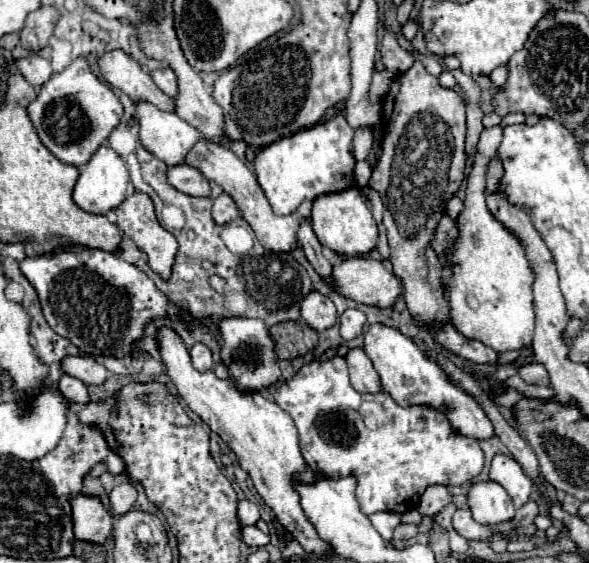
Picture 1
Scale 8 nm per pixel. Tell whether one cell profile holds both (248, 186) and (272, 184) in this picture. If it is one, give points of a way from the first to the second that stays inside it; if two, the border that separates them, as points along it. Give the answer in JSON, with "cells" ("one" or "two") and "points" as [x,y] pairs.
{"cells":"two","points":[[253,168],[257,182],[259,182],[259,186],[263,189],[275,214],[288,216],[296,212],[304,201],[312,201]]}

